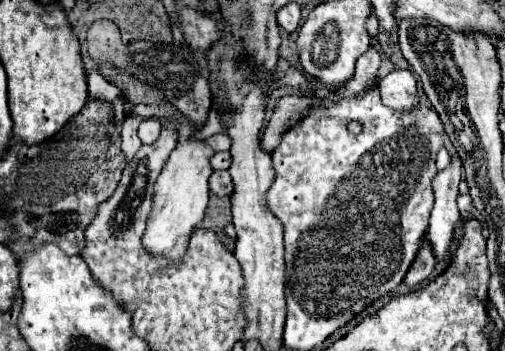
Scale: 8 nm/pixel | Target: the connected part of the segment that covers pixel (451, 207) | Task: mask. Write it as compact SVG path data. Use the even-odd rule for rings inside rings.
M451 159L451 165L437 173L433 179L433 191L435 191L435 205L429 217L427 227L427 241L433 249L435 259L443 259L453 243L453 233L457 223L461 221L459 209L457 209L457 197L459 197L459 181L463 177L461 159Z

